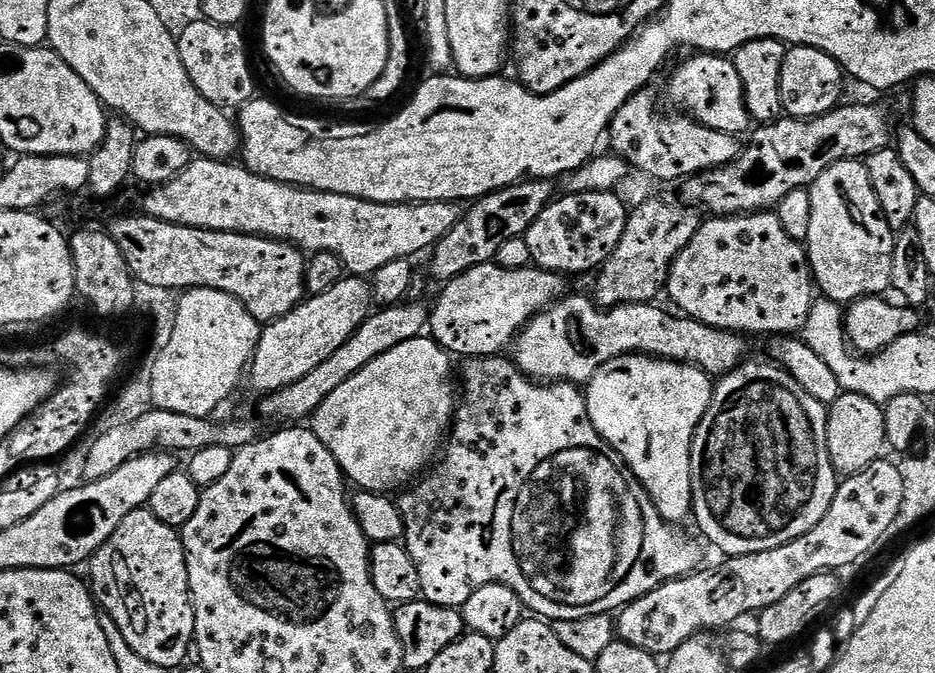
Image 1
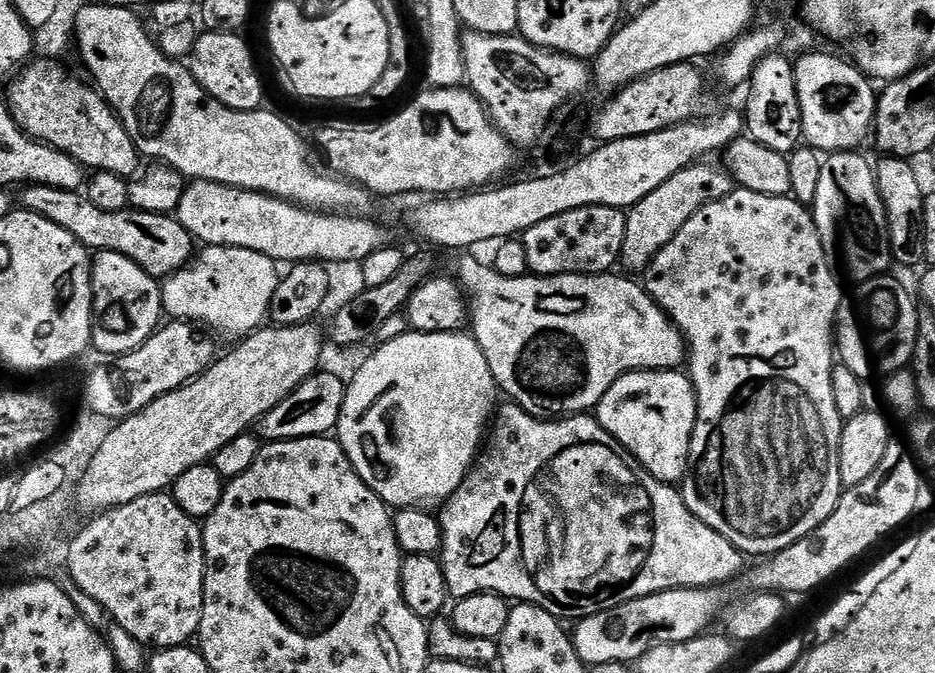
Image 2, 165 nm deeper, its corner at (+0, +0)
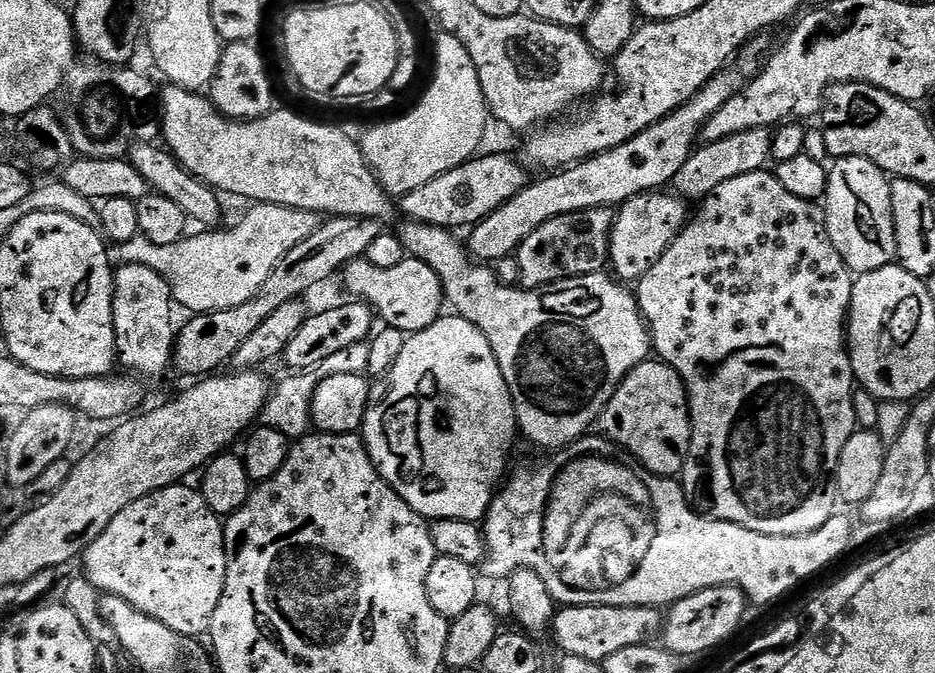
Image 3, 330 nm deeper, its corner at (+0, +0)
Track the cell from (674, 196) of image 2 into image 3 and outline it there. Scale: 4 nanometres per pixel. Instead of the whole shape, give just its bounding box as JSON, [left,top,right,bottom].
[671,128,773,202]

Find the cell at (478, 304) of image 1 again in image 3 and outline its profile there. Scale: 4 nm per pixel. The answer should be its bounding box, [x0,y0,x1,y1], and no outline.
[342,258,446,334]

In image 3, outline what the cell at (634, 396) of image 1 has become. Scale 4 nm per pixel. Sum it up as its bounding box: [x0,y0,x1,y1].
[602,358,692,477]

